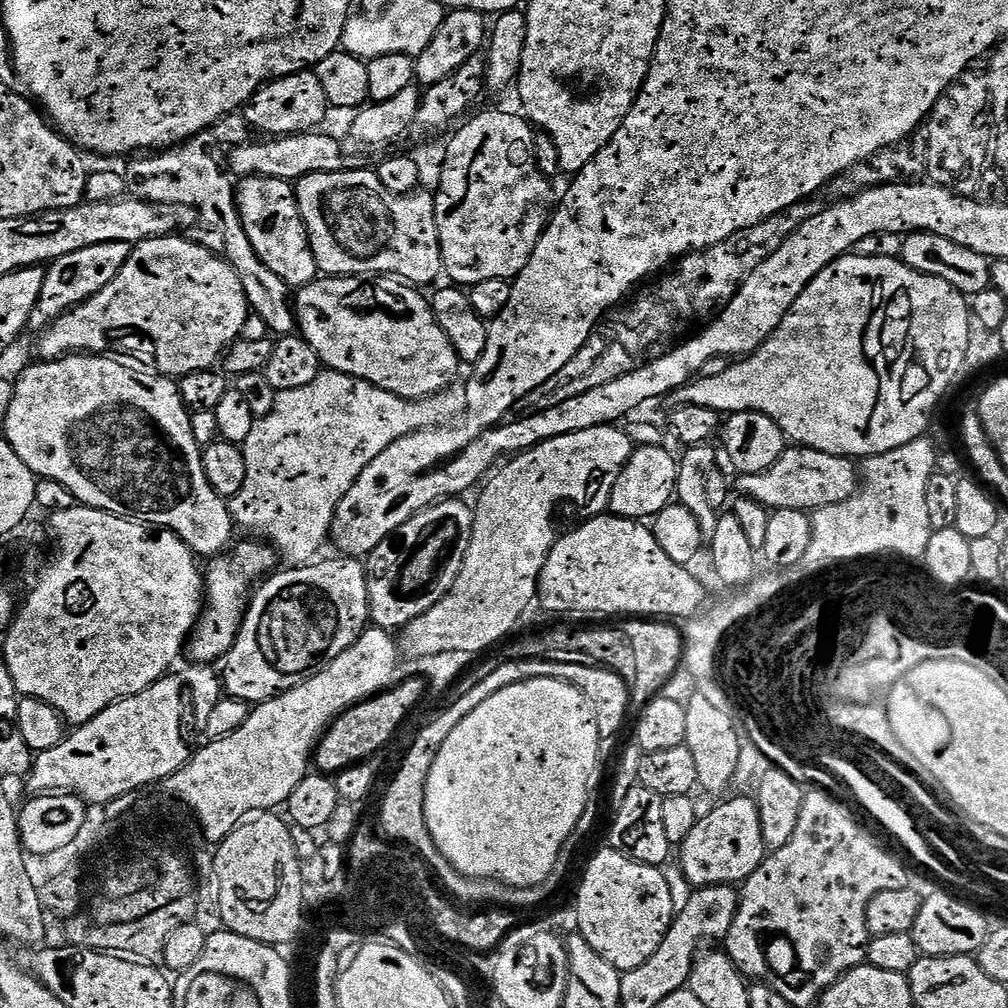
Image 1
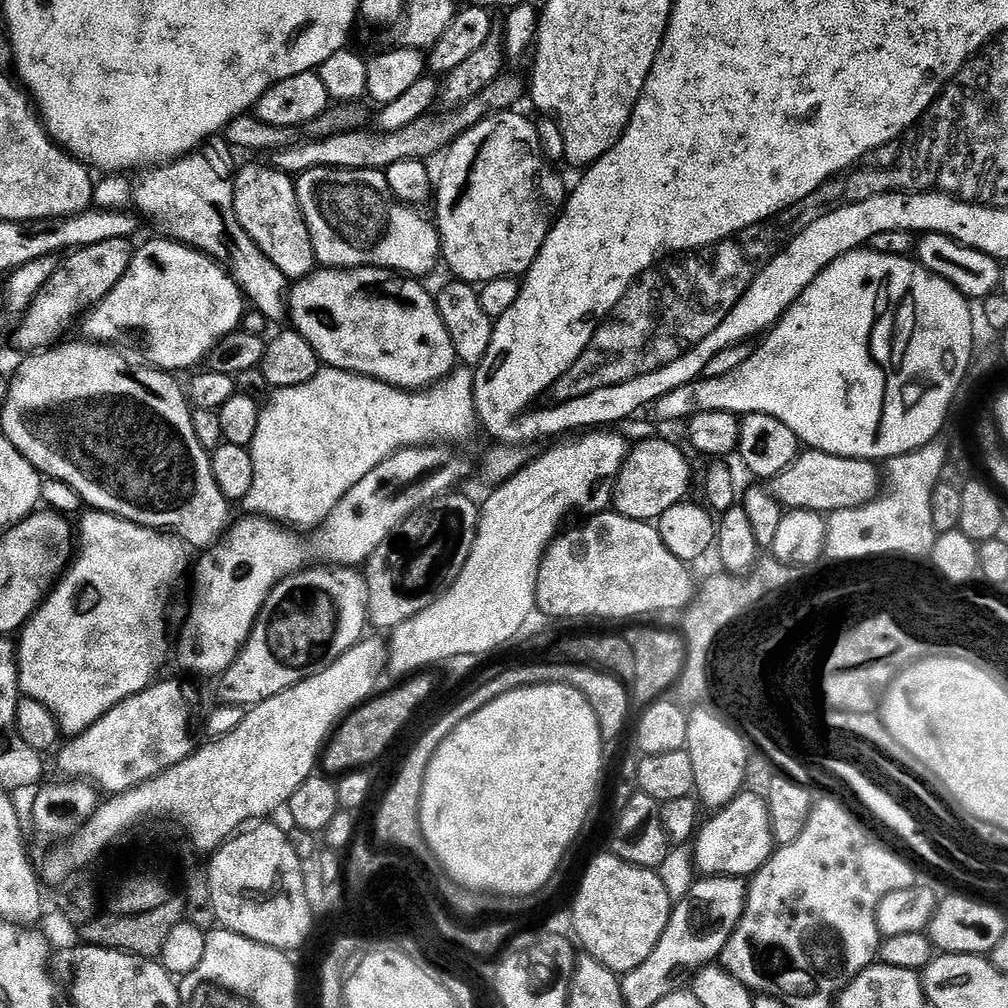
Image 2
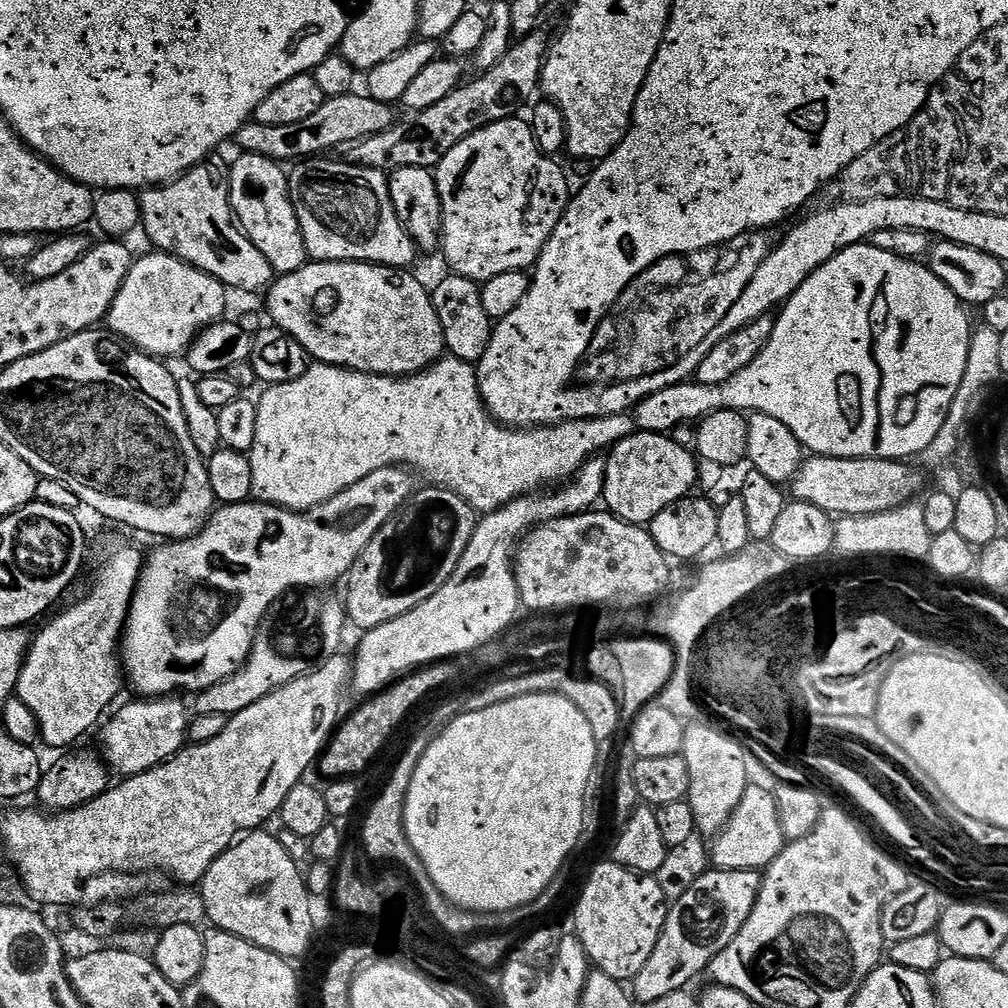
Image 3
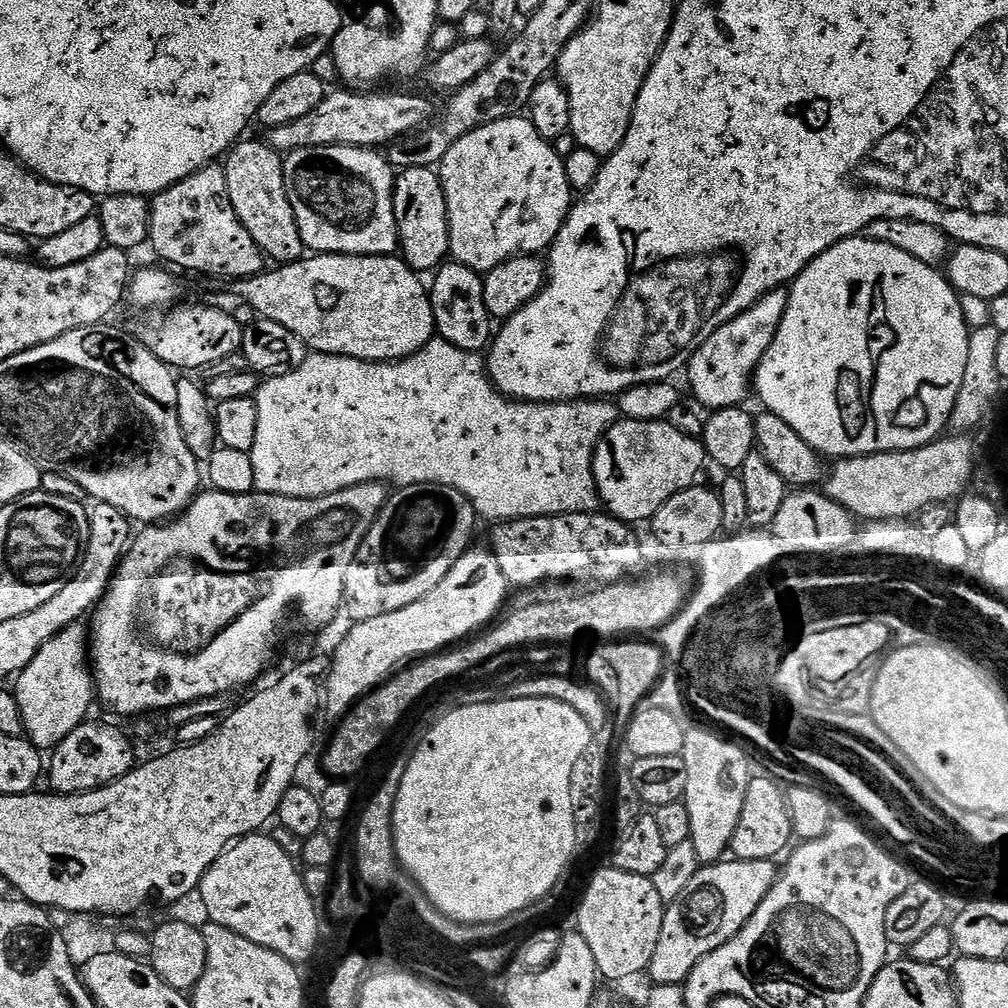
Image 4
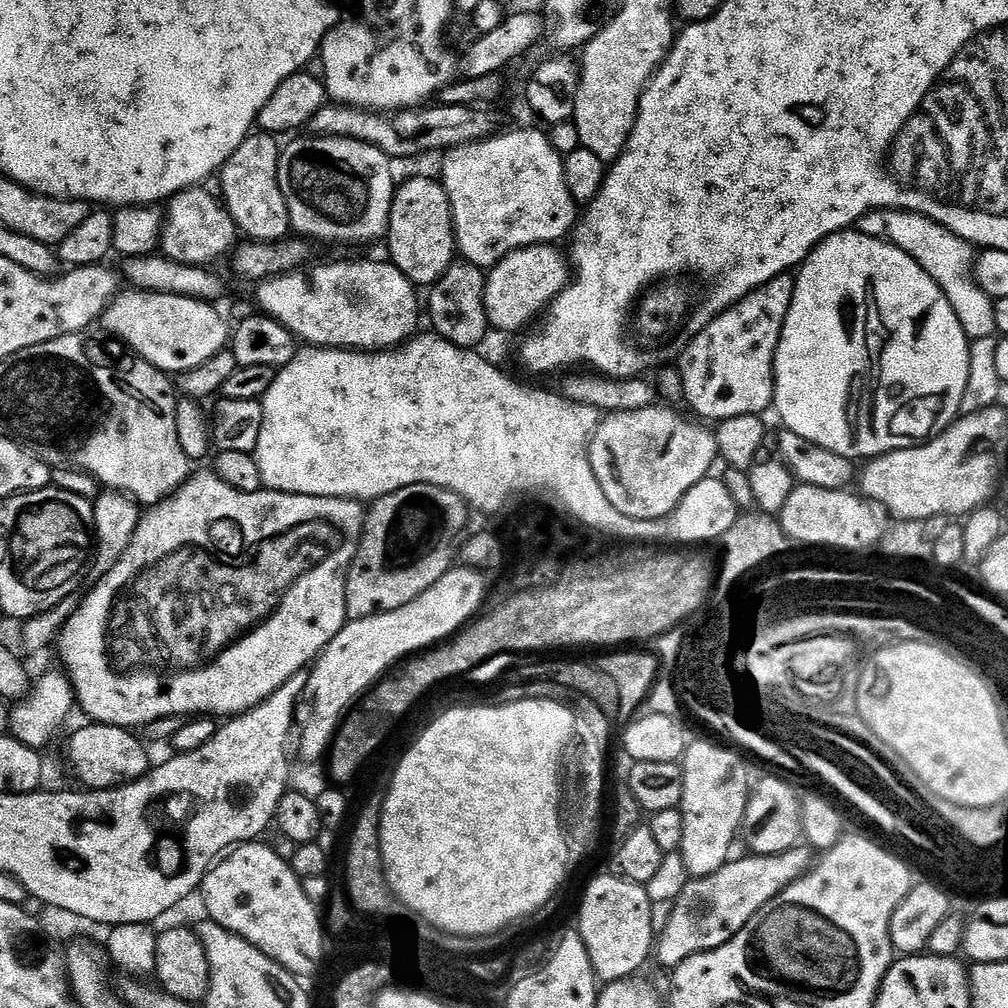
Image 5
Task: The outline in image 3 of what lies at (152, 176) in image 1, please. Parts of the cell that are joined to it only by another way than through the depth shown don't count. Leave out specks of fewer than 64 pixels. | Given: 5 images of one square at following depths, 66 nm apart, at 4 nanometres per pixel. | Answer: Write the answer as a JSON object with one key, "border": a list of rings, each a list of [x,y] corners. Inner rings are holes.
{"border":[[[212,162],[197,164],[184,175],[168,184],[145,188],[139,193],[140,222],[142,232],[148,235],[153,249],[168,252],[188,264],[193,264],[198,270],[210,274],[215,280],[229,290],[237,288],[240,292],[260,292],[271,285],[274,273],[270,262],[266,262],[266,254],[250,242],[244,229],[240,227],[236,213],[232,210],[232,199],[228,189],[228,177],[225,169],[215,168]]]}

